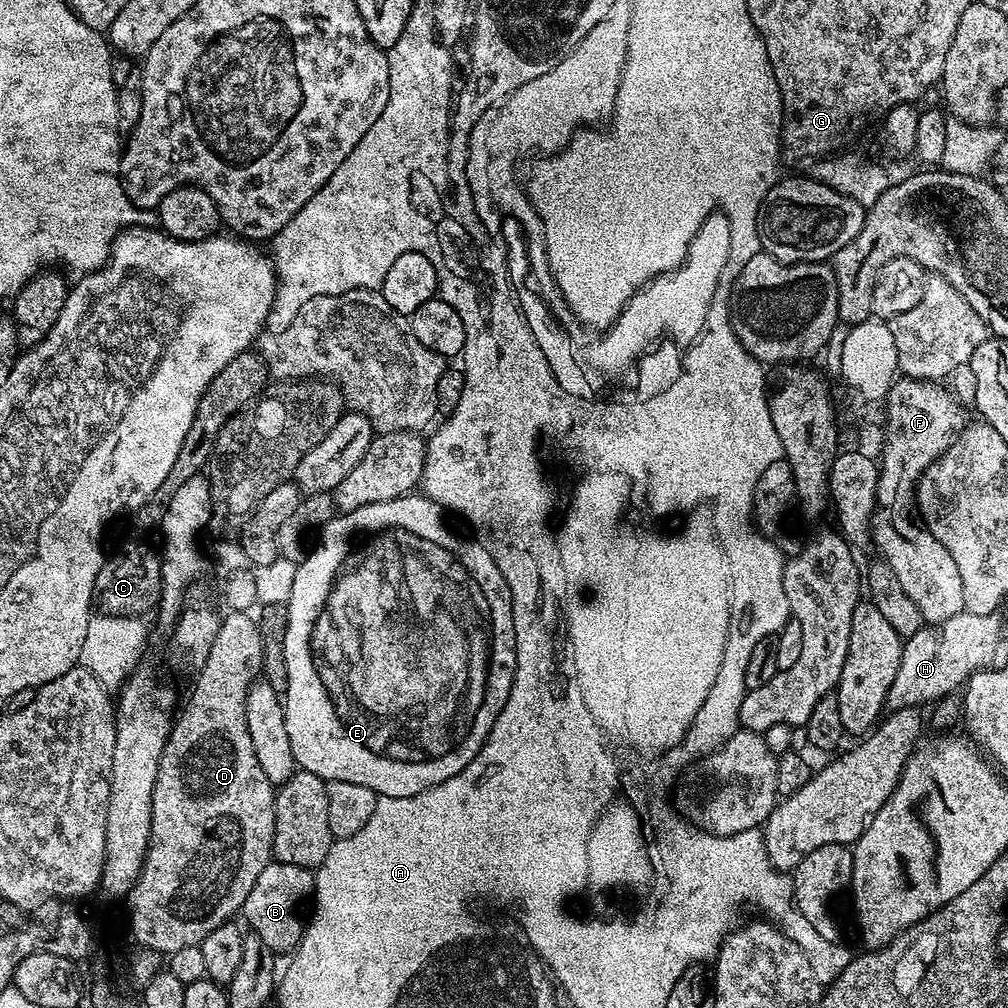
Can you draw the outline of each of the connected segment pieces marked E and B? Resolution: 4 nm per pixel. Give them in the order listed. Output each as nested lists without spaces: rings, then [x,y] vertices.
[[[423,494],[399,496],[390,502],[378,502],[370,506],[362,506],[353,512],[336,514],[320,529],[318,539],[315,541],[314,547],[309,551],[308,557],[301,564],[295,565],[294,571],[290,576],[288,599],[286,601],[288,617],[286,618],[286,628],[284,630],[282,669],[284,668],[284,676],[288,679],[288,685],[285,686],[284,692],[282,688],[282,703],[284,706],[286,738],[290,742],[292,756],[303,771],[315,776],[321,776],[326,782],[337,780],[338,782],[346,782],[354,786],[366,786],[370,790],[374,790],[377,797],[410,798],[414,794],[422,794],[422,790],[426,790],[430,786],[438,786],[442,782],[446,782],[446,778],[454,778],[454,774],[458,774],[463,770],[474,758],[474,754],[480,752],[481,746],[484,745],[484,739],[490,734],[490,730],[496,727],[496,719],[500,716],[502,706],[508,704],[507,696],[511,692],[511,684],[518,676],[516,675],[516,667],[518,667],[516,659],[516,631],[514,630],[514,618],[512,617],[512,595],[508,589],[508,578],[502,576],[502,570],[498,570],[496,565],[496,556],[483,543],[480,543],[481,545],[475,544],[472,540],[463,540],[462,537],[455,536],[444,525],[444,519],[446,519],[446,516],[440,505],[434,503],[433,500],[429,500]]]
[[[270,862],[258,874],[258,882],[254,882],[250,894],[246,894],[246,902],[242,909],[242,916],[248,919],[251,931],[262,942],[266,942],[273,954],[291,953],[304,936],[305,921],[300,921],[300,907],[309,903],[314,892],[313,869],[289,864]]]

